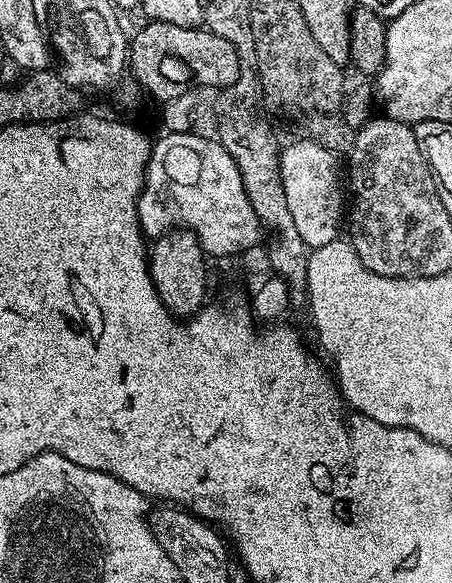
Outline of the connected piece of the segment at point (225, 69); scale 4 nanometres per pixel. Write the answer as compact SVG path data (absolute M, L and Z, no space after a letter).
M148 21L145 24L136 36L134 34L131 36L126 66L130 73L132 70L131 78L141 92L145 91L146 94L153 95L158 101L165 101L178 97L192 86L234 85L242 66L242 56L225 38L216 36L207 29L183 28L155 21Z

